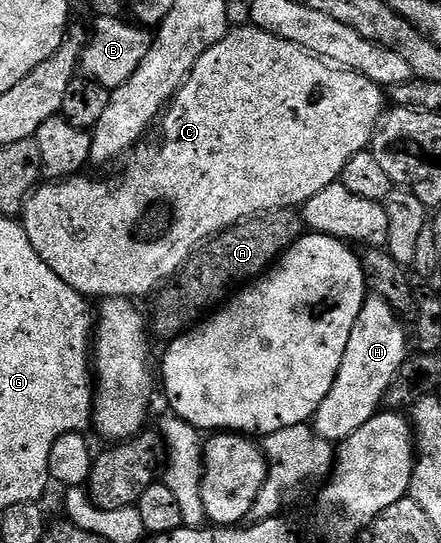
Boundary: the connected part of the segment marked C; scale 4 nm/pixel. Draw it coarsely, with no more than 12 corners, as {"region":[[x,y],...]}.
{"region":[[245,24],[121,178],[37,185],[34,252],[140,300],[303,207],[385,91]]}

